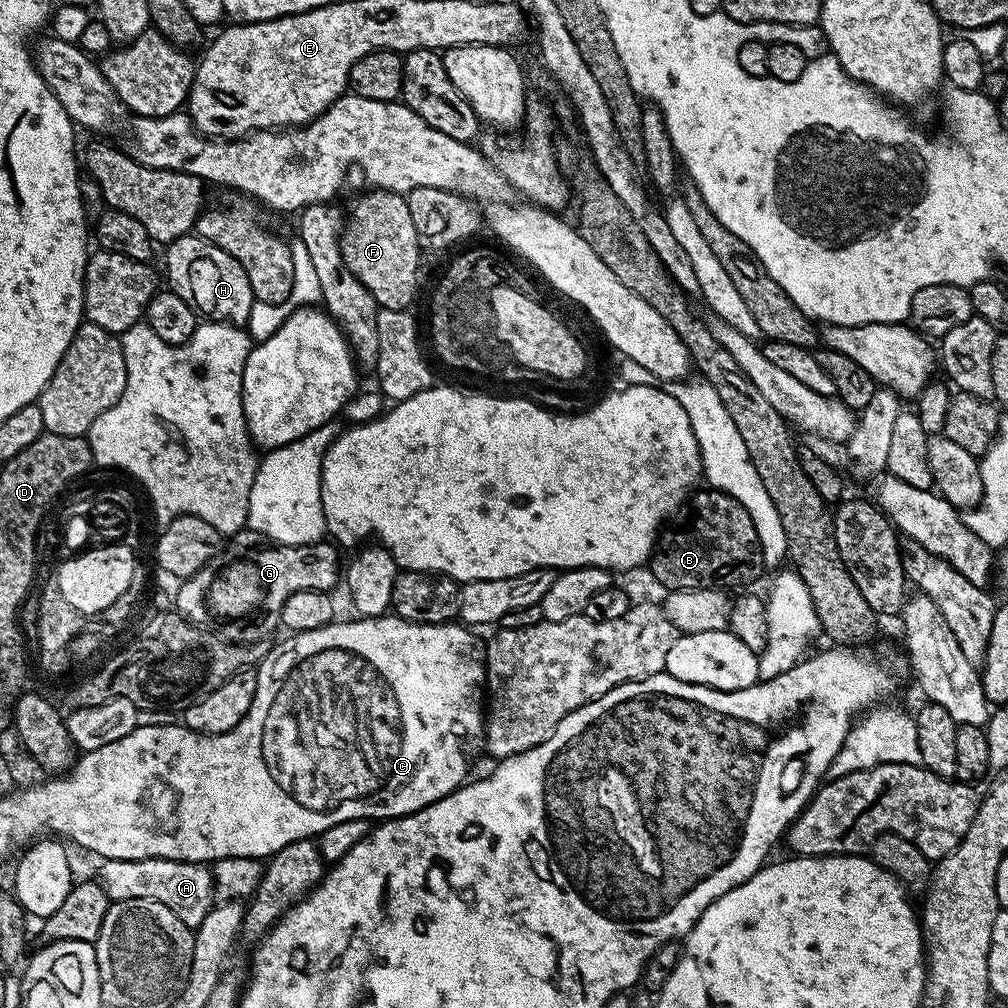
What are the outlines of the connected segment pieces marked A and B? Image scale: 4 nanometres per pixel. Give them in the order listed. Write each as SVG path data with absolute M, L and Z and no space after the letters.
M104 860L98 879L109 901L154 899L162 902L189 928L199 927L214 907L214 885L211 871L203 863L187 860Z
M697 491L697 496L691 497L690 505L690 511L702 517L704 535L692 532L692 536L688 536L688 532L677 527L672 532L665 531L652 549L652 576L665 590L706 588L713 583L712 575L720 576L718 584L721 589L733 590L739 584L754 583L760 571L765 571L764 551L750 514L737 500L730 498L730 494L707 491Z

